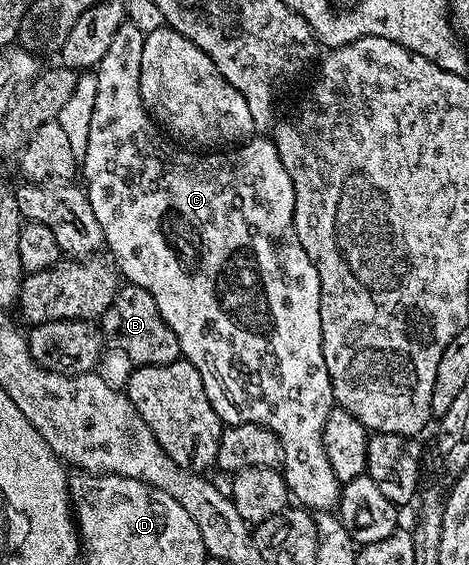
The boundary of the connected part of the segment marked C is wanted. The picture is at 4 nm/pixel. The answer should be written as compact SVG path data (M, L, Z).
M126 23L119 25L117 27L117 35L113 35L113 43L109 43L109 51L105 51L105 55L99 60L97 72L95 73L95 78L97 79L97 95L93 99L93 119L89 119L89 139L87 140L87 146L85 147L85 155L81 158L81 173L84 173L84 175L88 177L87 185L85 184L85 192L89 199L89 203L92 204L93 212L97 217L97 222L101 225L101 231L104 233L104 239L106 241L106 248L108 250L111 248L111 253L115 256L116 262L114 261L114 264L117 266L118 272L122 274L130 284L141 287L145 291L149 291L149 295L153 295L153 303L157 303L157 311L161 311L161 319L165 319L165 323L169 323L173 335L177 335L180 354L182 354L189 364L193 367L197 367L197 371L205 383L205 395L209 395L209 403L213 403L213 411L217 411L220 421L227 425L240 425L242 421L248 421L249 423L257 423L258 425L269 427L269 431L273 431L281 443L281 451L283 452L281 472L283 477L287 480L290 496L294 498L294 500L296 497L296 499L299 500L296 502L298 502L300 506L306 507L311 511L316 511L315 509L334 510L339 503L341 482L337 479L337 475L329 463L329 455L325 455L323 432L325 431L325 419L329 419L329 411L336 408L337 402L333 395L331 376L325 367L323 340L321 339L321 303L319 302L321 299L321 279L317 275L317 267L309 259L305 247L301 247L301 239L297 239L297 231L295 230L295 196L293 195L293 183L289 179L289 171L285 171L285 163L281 163L274 140L267 138L266 141L266 139L263 138L266 136L263 135L252 136L250 139L242 142L238 147L231 147L226 151L204 152L207 153L204 157L198 157L198 155L195 154L198 152L192 151L187 147L180 147L178 144L168 140L168 138L157 128L156 122L153 120L151 114L147 112L147 109L143 105L143 100L141 99L139 80L141 79L141 51L143 50L144 36L145 35L141 31L137 31L137 27L133 27Z

